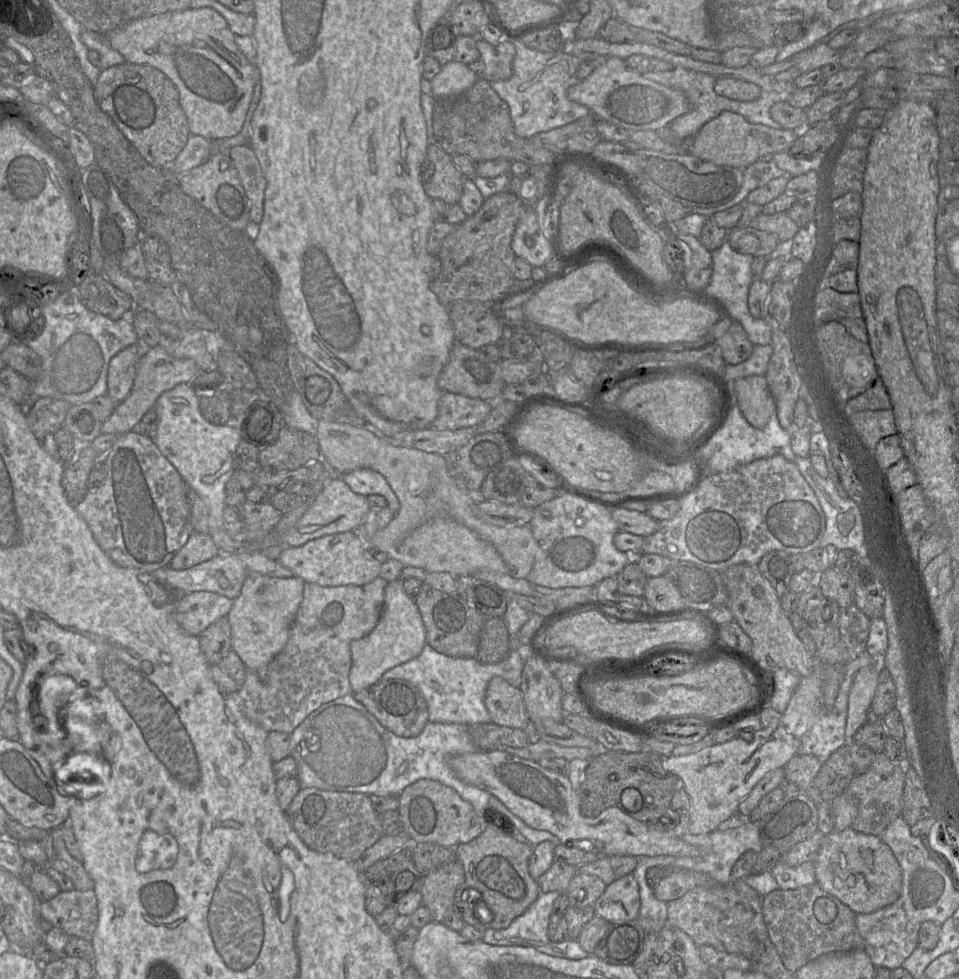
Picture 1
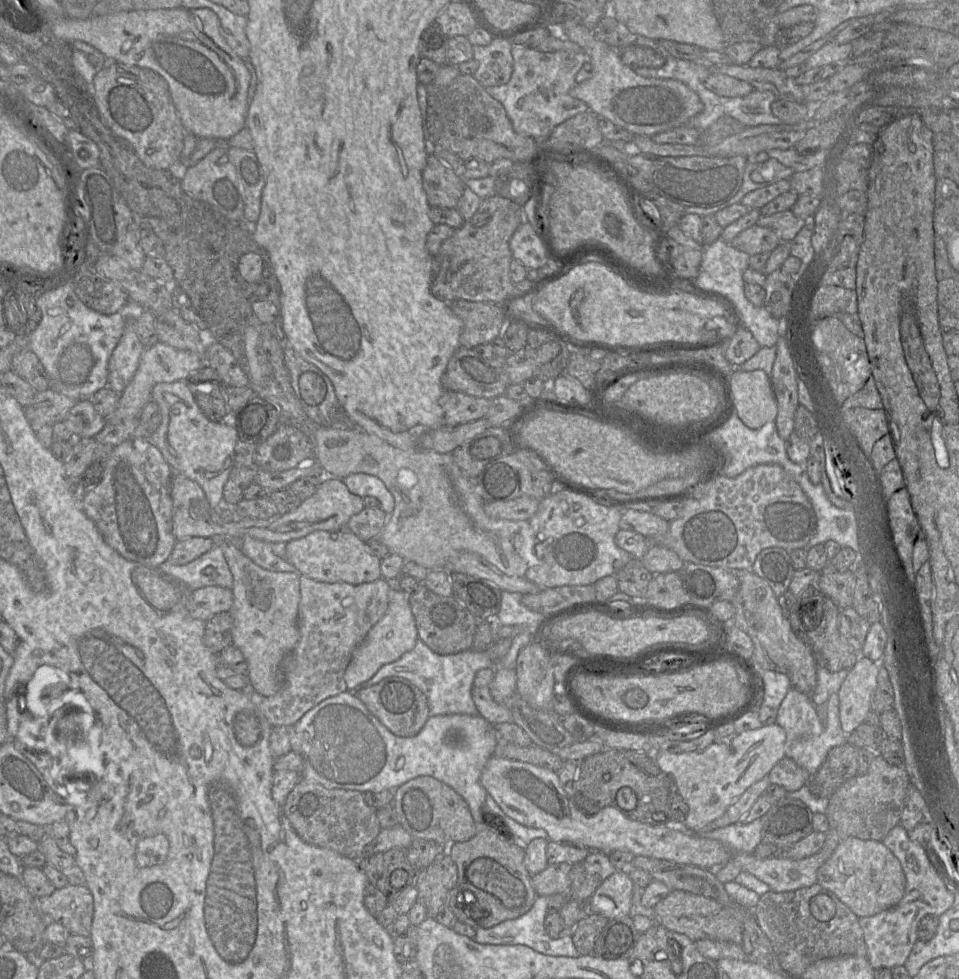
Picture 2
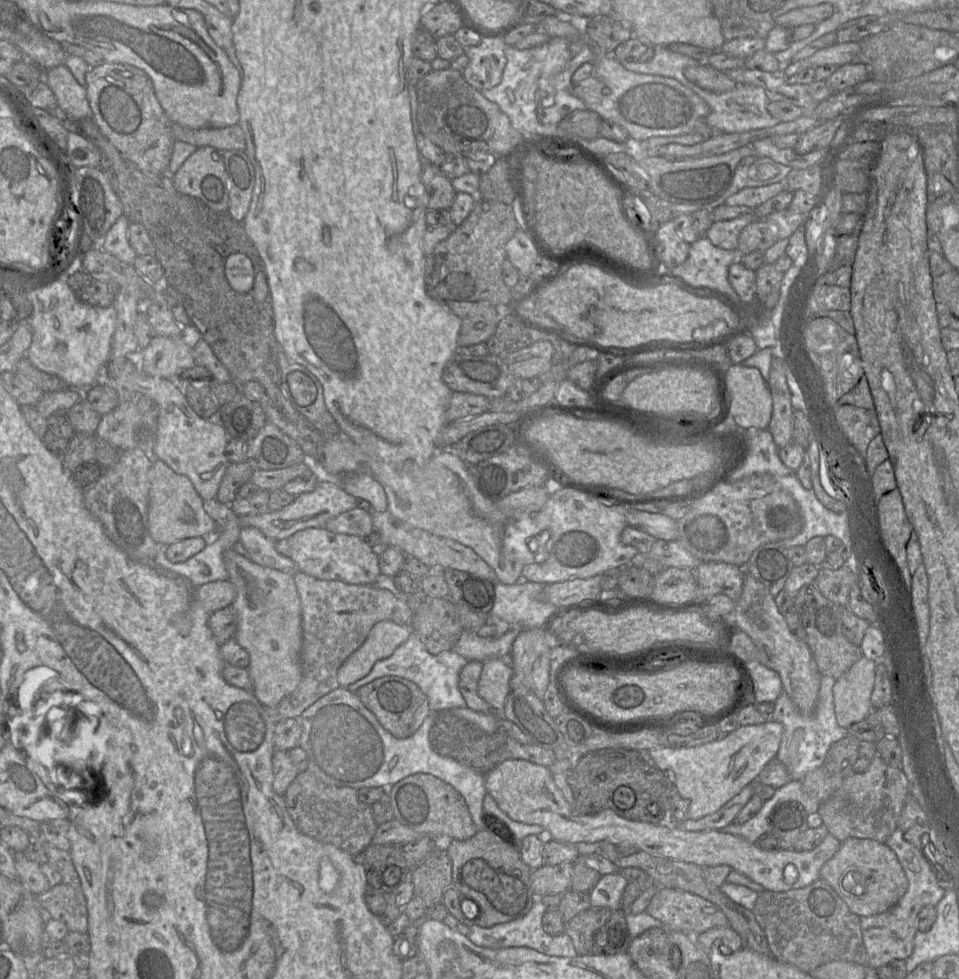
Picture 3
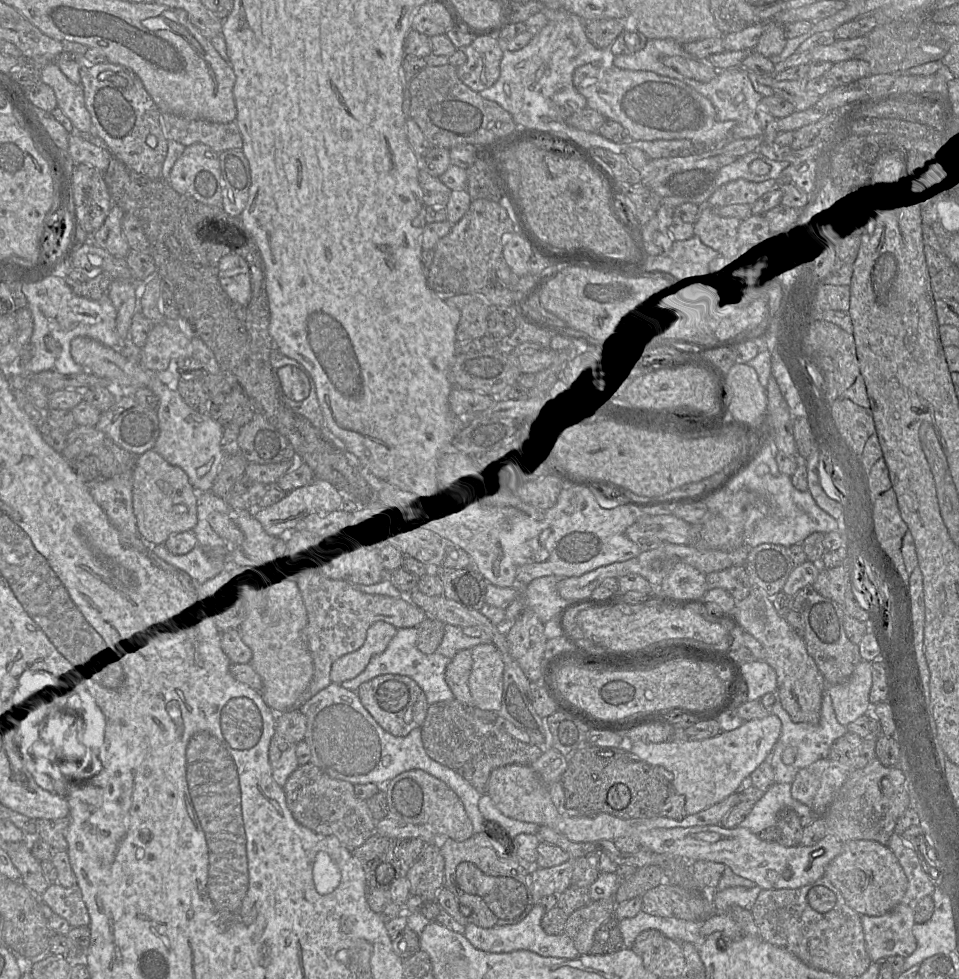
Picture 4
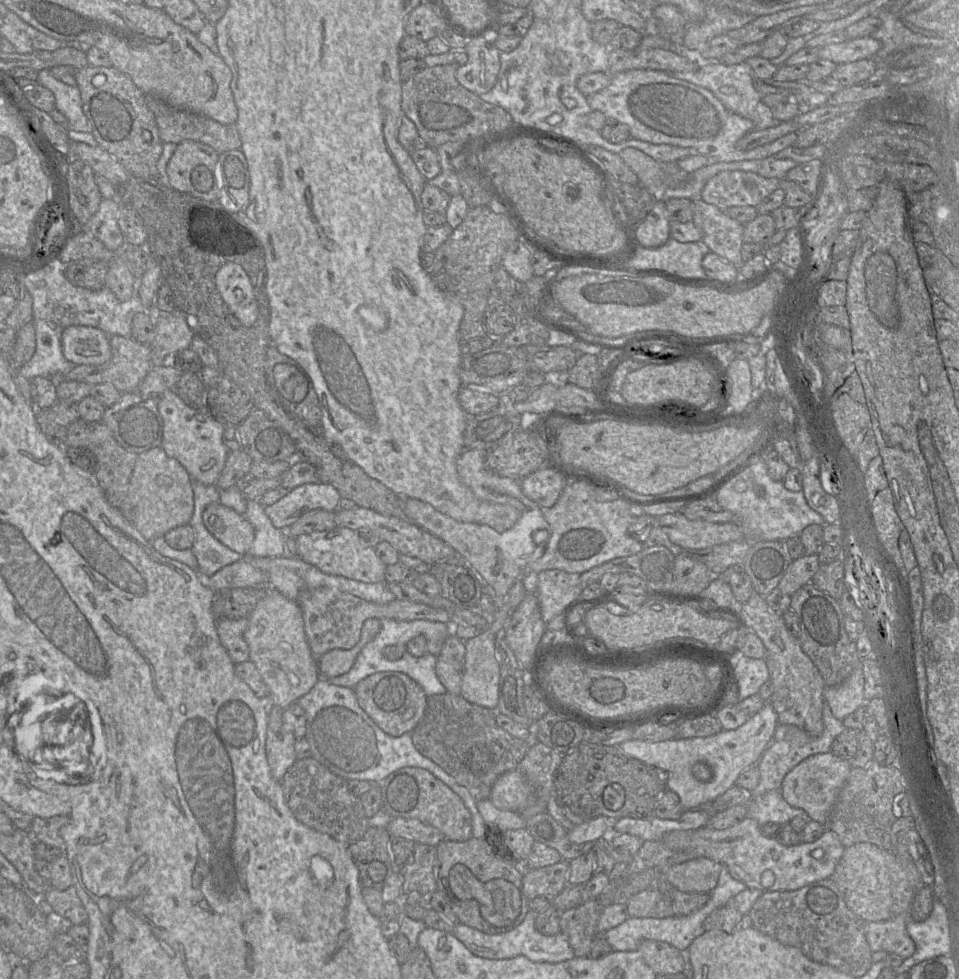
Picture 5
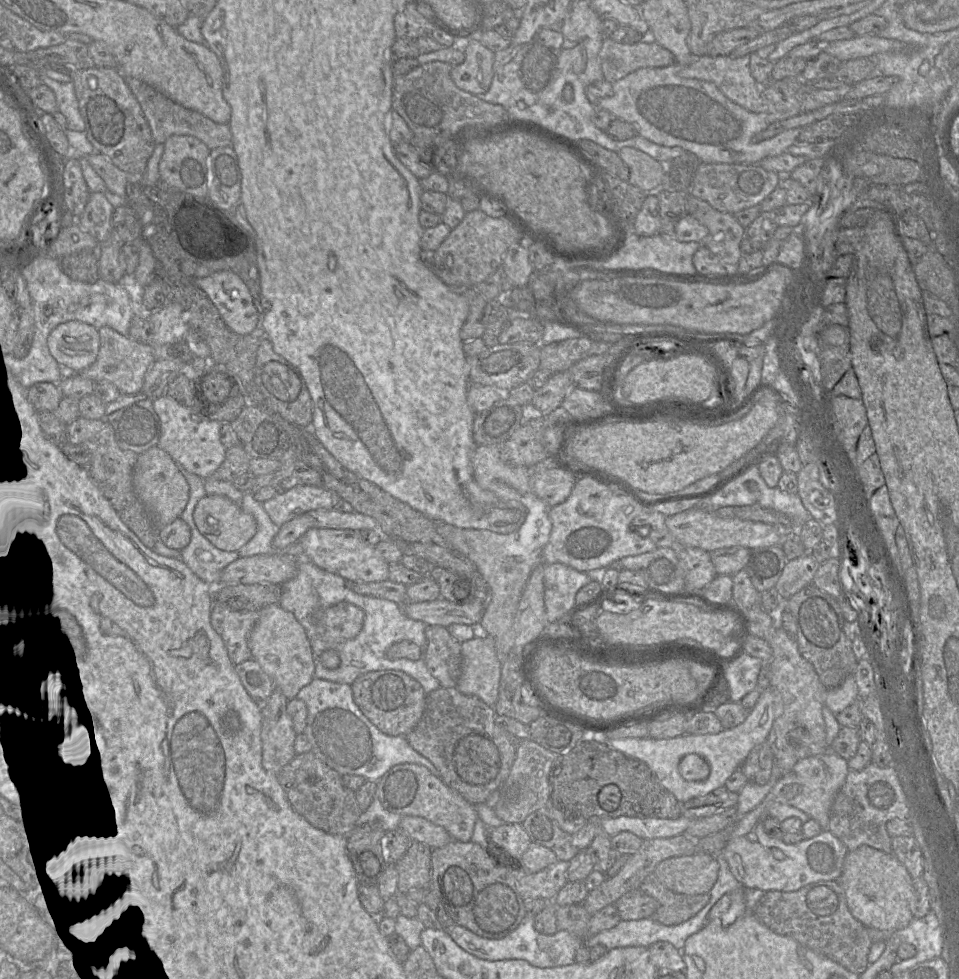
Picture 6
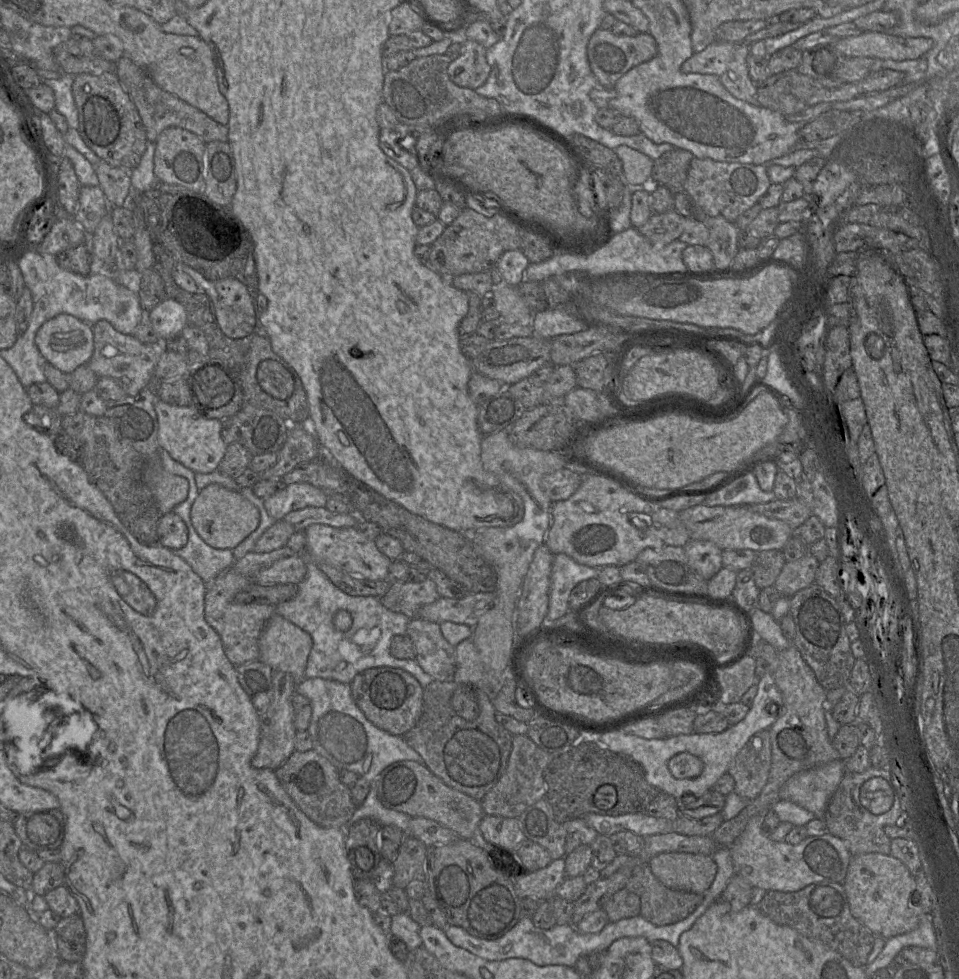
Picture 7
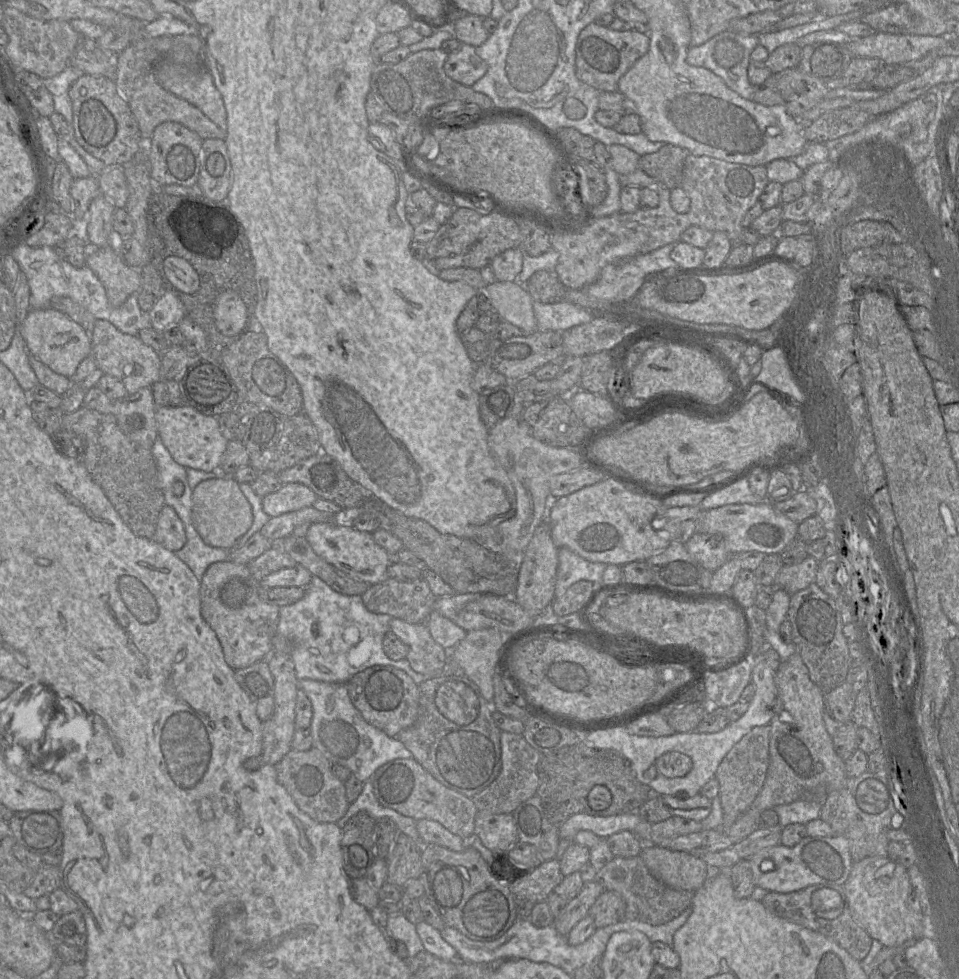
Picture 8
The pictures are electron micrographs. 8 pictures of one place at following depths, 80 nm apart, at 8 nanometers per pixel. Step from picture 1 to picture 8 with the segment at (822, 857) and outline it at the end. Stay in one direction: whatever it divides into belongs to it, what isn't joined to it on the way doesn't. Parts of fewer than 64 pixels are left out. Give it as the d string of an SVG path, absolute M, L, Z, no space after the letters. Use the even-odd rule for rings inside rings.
M866 857L853 862L848 879L843 884L848 908L852 919L862 927L872 940L877 940L883 947L899 947L908 940L930 938L937 943L931 925L924 916L909 881L907 869L889 857Z

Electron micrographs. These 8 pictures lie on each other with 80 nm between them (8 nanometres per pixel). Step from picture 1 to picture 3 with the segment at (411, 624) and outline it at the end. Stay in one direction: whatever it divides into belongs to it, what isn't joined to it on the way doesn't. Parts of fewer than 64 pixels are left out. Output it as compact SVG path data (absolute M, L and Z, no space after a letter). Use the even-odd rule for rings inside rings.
M388 620L376 623L364 643L339 668L339 685L347 687L365 677L378 660L391 656L412 631L412 625L398 625Z

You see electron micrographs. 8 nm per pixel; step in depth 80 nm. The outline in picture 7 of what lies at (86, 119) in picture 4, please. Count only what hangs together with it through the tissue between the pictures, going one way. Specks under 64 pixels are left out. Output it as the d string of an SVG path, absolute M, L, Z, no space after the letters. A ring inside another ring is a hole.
M62 73L58 79L43 79L42 83L49 86L54 93L55 109L62 114L69 128L78 128L78 111L72 94L72 84L75 75Z

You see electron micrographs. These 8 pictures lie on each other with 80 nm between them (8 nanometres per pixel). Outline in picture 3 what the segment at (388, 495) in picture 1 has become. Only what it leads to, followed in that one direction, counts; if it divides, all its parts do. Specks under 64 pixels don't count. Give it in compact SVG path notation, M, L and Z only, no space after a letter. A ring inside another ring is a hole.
M366 474L343 475L341 477L342 488L358 500L366 500L371 505L371 511L385 512L388 510L386 493L379 482Z

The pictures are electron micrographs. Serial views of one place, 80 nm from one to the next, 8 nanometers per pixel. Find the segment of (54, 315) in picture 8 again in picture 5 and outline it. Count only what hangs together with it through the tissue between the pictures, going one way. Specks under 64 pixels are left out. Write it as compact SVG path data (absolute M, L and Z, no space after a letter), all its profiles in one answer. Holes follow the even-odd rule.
M74 325L64 329L61 346L64 358L75 366L99 366L111 358L109 336L90 326Z

